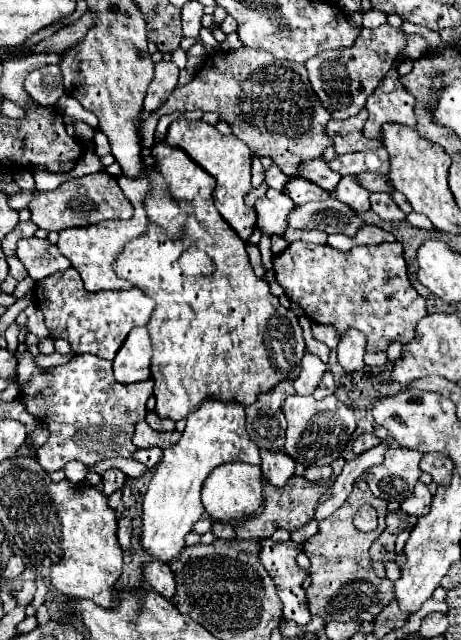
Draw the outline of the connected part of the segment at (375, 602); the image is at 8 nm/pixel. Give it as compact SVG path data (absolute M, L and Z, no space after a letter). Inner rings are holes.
M358 480L354 484L354 490L350 494L348 500L326 520L322 520L318 524L318 532L308 538L304 542L304 554L308 556L312 566L310 566L310 576L312 576L312 584L308 588L308 610L312 616L320 616L324 620L324 624L332 622L332 620L352 620L358 612L370 612L372 616L378 616L382 612L384 606L388 606L388 602L394 598L394 584L388 580L388 578L378 578L376 572L372 570L372 566L368 564L370 562L370 546L372 542L384 532L384 516L386 516L386 502L376 498L370 490L368 490L368 482L366 480ZM364 504L369 504L376 508L378 512L378 530L376 532L368 532L368 534L362 534L362 532L356 532L356 528L352 526L352 516L355 515L358 510Z

